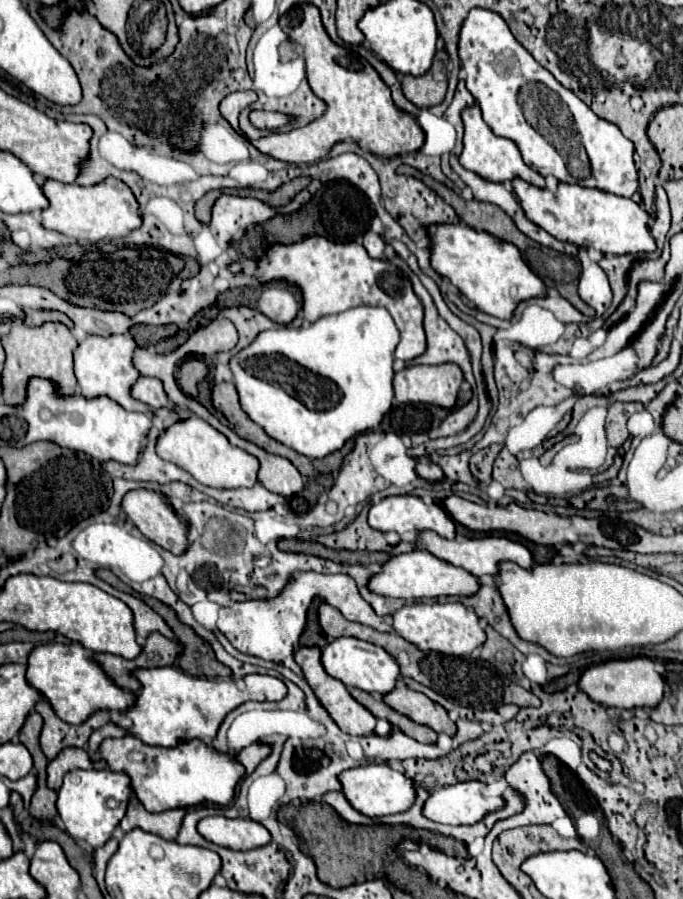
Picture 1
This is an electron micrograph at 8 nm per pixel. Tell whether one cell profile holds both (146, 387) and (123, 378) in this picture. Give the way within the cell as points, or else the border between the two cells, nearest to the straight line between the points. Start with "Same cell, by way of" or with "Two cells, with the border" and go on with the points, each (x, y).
Two cells, with the border (140, 376), (140, 378), (133, 384), (133, 386), (131, 386), (130, 393), (135, 400), (139, 400), (139, 402), (146, 404), (148, 406), (149, 412)

